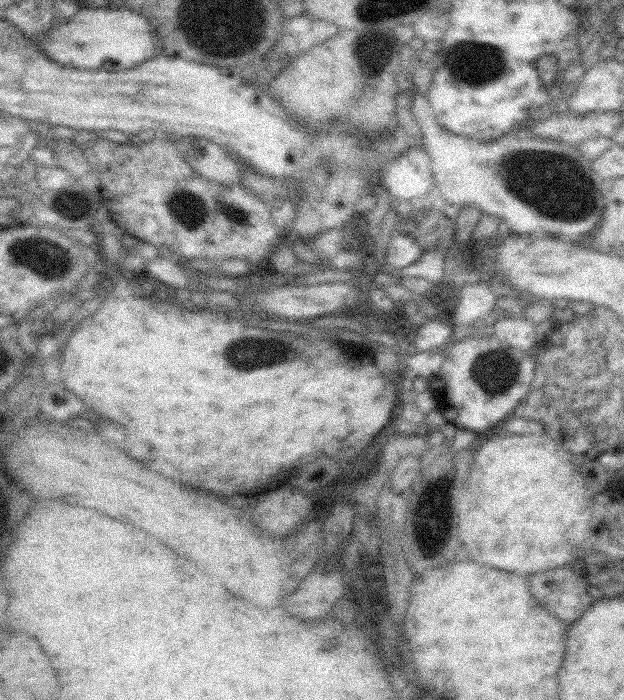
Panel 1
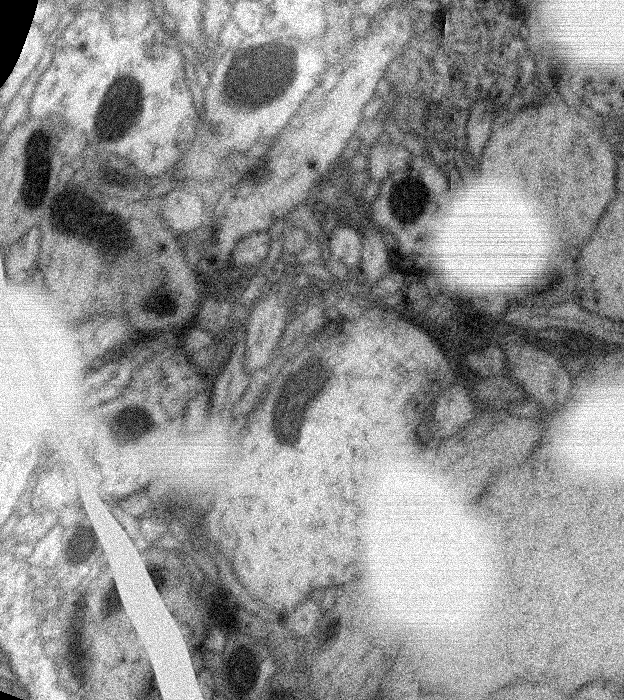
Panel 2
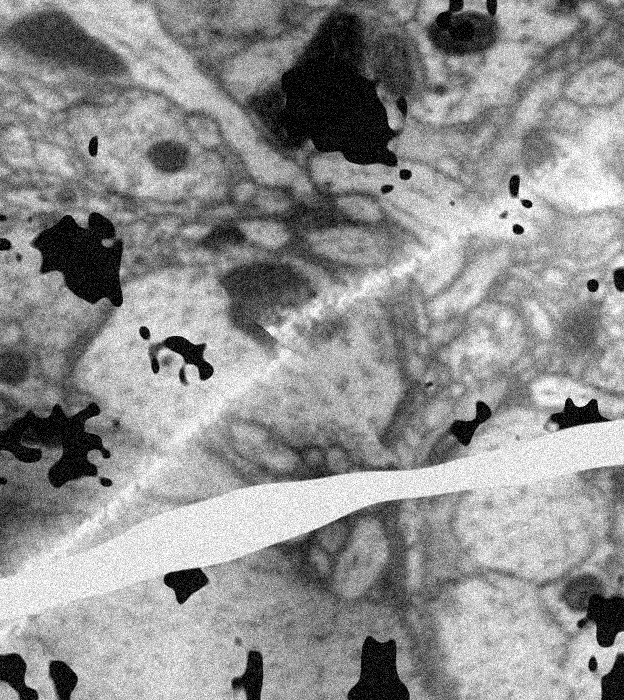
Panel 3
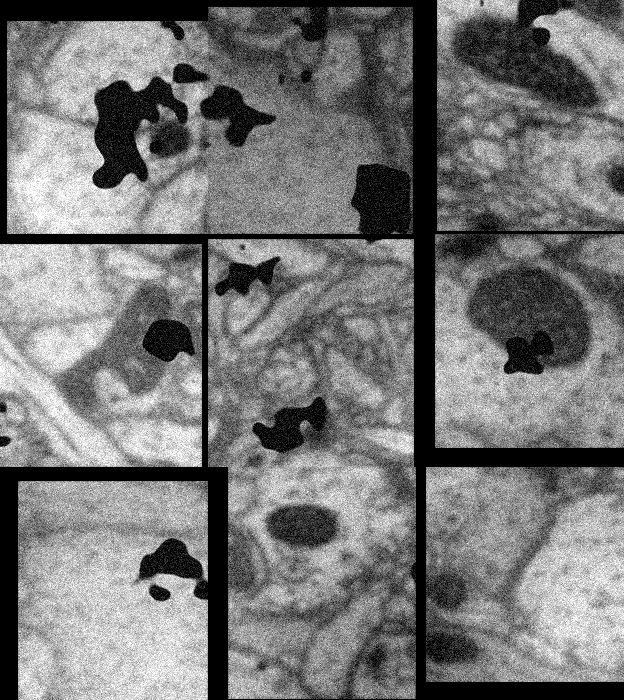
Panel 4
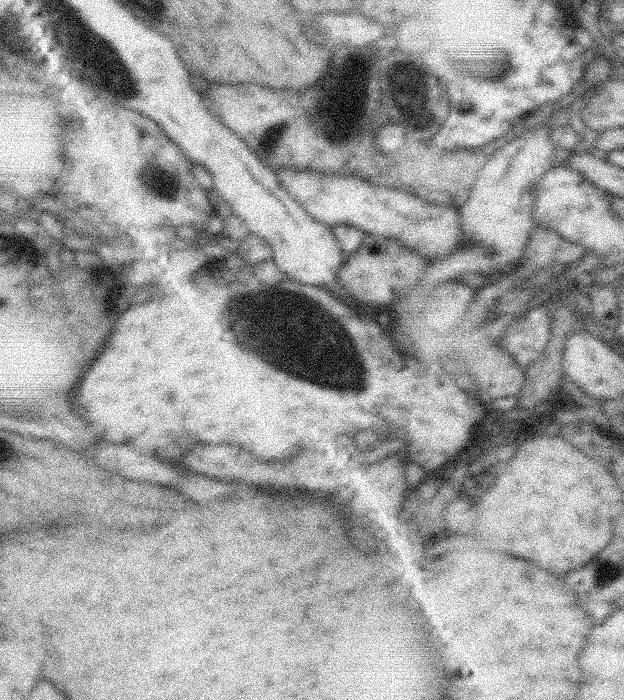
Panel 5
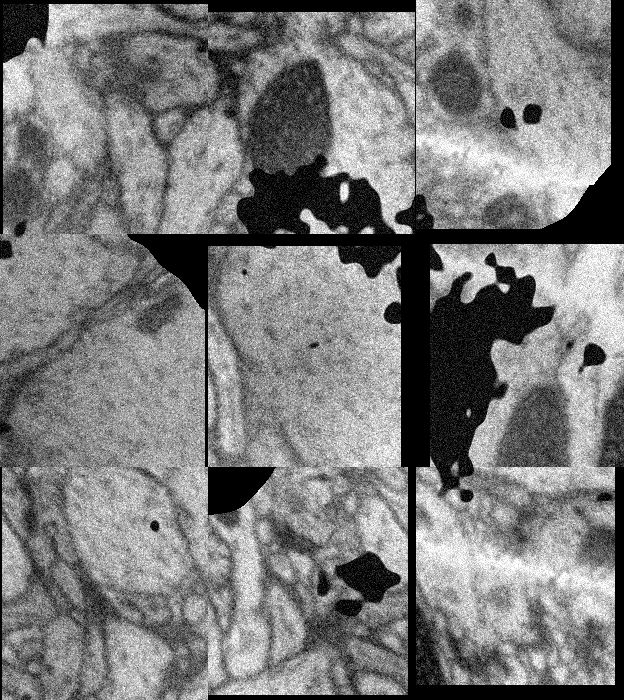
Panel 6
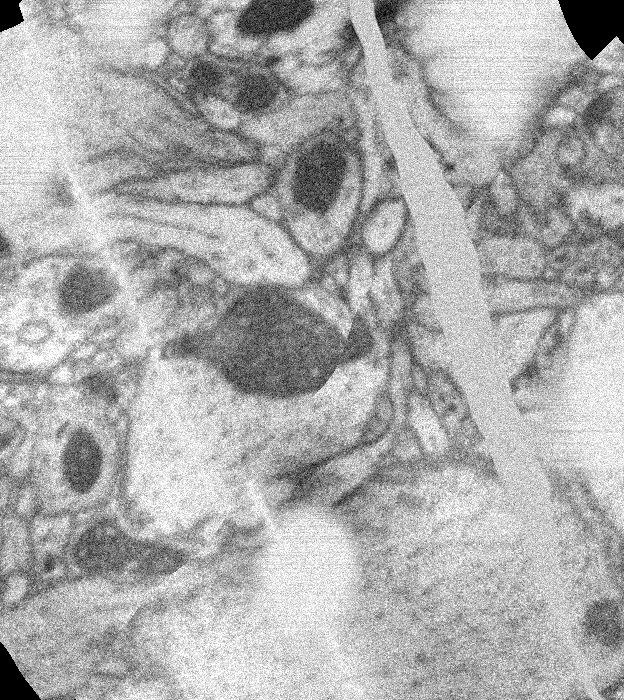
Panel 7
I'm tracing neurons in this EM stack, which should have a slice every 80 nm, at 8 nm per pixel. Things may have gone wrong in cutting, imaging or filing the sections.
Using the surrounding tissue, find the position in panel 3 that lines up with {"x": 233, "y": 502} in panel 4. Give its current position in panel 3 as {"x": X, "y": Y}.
{"x": 398, "y": 12}

